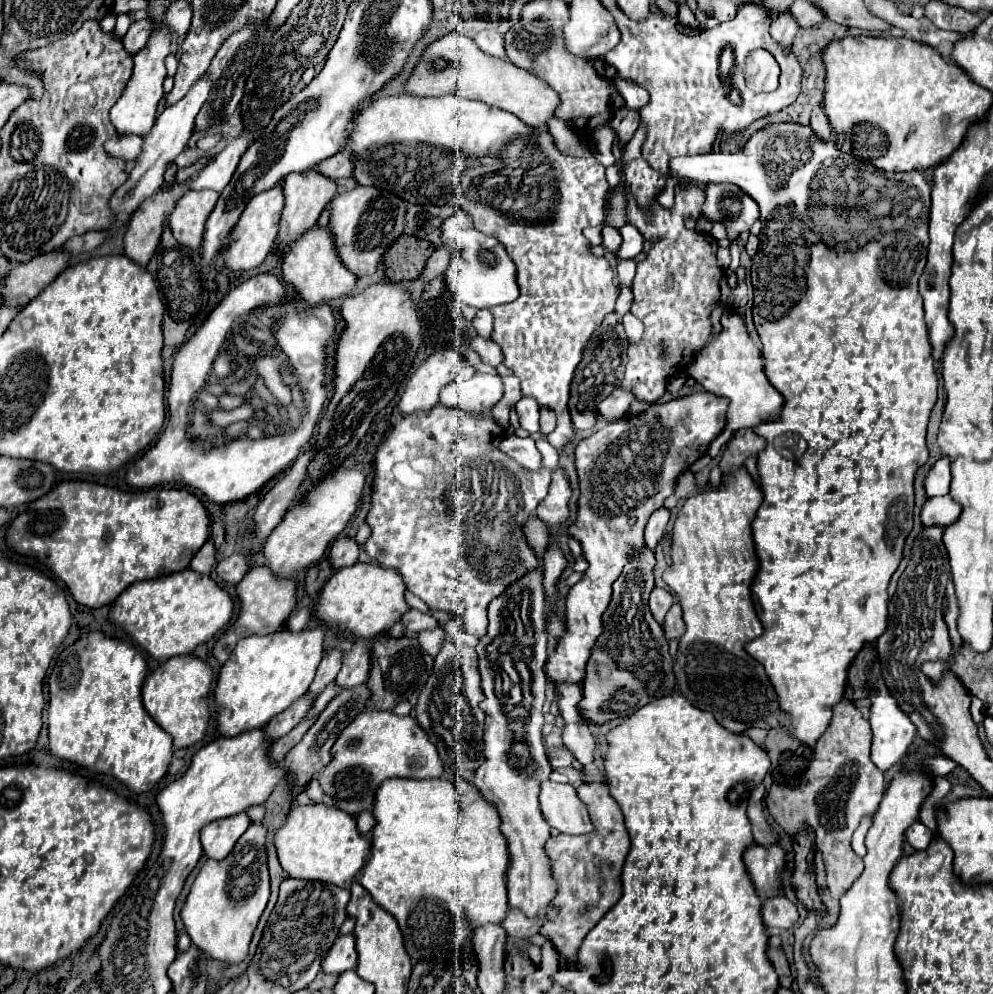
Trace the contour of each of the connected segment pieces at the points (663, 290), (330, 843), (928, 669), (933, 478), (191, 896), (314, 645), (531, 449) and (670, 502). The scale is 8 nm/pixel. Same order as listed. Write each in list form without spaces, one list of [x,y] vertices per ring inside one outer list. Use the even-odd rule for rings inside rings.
[[[688,183],[674,189],[674,204],[671,207],[660,205],[656,197],[648,213],[644,213],[634,195],[626,189],[626,219],[644,235],[644,239],[652,241],[650,253],[642,263],[638,263],[632,287],[632,313],[644,323],[644,335],[638,343],[628,345],[628,365],[620,383],[622,389],[630,391],[640,403],[656,403],[662,399],[668,379],[676,375],[678,369],[688,365],[694,351],[708,343],[712,330],[711,311],[720,305],[720,301],[728,301],[726,309],[744,315],[748,301],[746,283],[742,281],[736,285],[736,289],[728,289],[726,297],[725,285],[728,281],[716,263],[716,239],[684,227],[684,219],[697,219],[700,216],[704,201],[702,187]],[[670,275],[672,283],[668,283]]]
[[[294,805],[284,825],[274,833],[274,845],[282,869],[296,879],[316,879],[334,885],[348,885],[356,879],[368,859],[370,841],[356,829],[356,819],[334,805]]]
[[[924,661],[922,663],[922,673],[932,681],[932,683],[938,683],[942,679],[942,673],[946,669],[946,661]]]
[[[946,457],[936,461],[930,473],[926,475],[924,491],[928,497],[946,495],[950,491],[950,461],[946,461]]]
[[[250,825],[234,845],[232,853],[222,861],[206,861],[192,883],[180,911],[180,919],[192,939],[192,945],[204,951],[210,959],[236,965],[248,955],[250,939],[270,895],[264,843],[266,827]]]
[[[316,627],[316,629],[306,629],[306,631],[298,631],[298,633],[290,633],[290,631],[276,631],[270,635],[262,635],[262,637],[246,637],[242,641],[238,641],[238,645],[234,647],[234,651],[230,653],[230,659],[222,665],[220,673],[218,673],[218,681],[216,681],[216,689],[214,689],[214,703],[216,703],[216,729],[222,737],[236,737],[244,731],[252,731],[252,729],[260,729],[264,727],[274,715],[282,713],[284,709],[288,709],[298,697],[302,697],[302,693],[308,691],[318,663],[324,657],[324,629]]]
[[[506,435],[498,449],[502,453],[506,453],[508,457],[514,457],[522,467],[530,469],[530,471],[538,471],[542,467],[542,459],[540,453],[534,445],[532,437],[516,437],[516,435]]]
[[[687,470],[679,476],[675,493],[667,498],[664,507],[669,507],[669,509],[672,509],[676,506],[680,499],[686,499],[690,497],[697,493],[698,490],[699,492],[701,491],[701,489],[698,489],[696,485],[694,475],[689,470]]]

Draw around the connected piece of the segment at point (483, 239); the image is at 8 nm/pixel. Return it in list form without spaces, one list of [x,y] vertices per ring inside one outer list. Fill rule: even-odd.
[[[454,215],[444,219],[440,231],[442,231],[444,247],[450,251],[458,251],[458,253],[454,253],[454,257],[444,273],[446,287],[454,295],[456,301],[462,301],[474,309],[490,309],[494,305],[502,305],[502,303],[510,303],[510,301],[518,299],[516,265],[508,257],[504,245],[498,239],[488,237],[474,227],[462,229],[462,225],[458,225]]]

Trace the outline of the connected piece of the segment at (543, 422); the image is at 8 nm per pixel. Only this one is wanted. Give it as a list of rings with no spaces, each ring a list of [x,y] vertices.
[[[542,407],[542,411],[540,411],[540,435],[542,437],[548,437],[554,431],[554,425],[556,425],[554,411]]]

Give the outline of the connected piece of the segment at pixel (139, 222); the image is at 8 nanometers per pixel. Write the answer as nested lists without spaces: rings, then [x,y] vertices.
[[[174,185],[174,189],[160,189],[154,197],[140,205],[140,209],[132,215],[128,223],[128,233],[124,235],[124,255],[128,259],[142,267],[148,265],[160,243],[164,221],[174,209],[178,195],[182,197],[186,189],[186,185]]]

